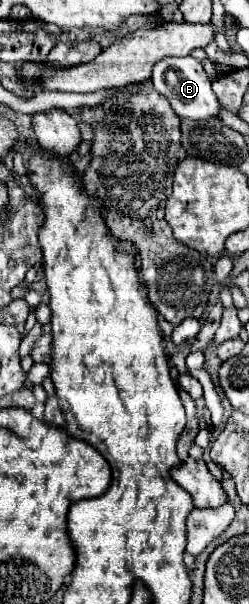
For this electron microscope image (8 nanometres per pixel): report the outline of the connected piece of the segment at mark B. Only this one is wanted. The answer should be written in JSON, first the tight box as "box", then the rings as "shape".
{"box":[152,56,220,122],"shape":[[[192,56],[160,60],[152,72],[152,84],[162,96],[168,98],[172,110],[182,120],[188,118],[188,120],[200,122],[200,120],[208,120],[208,118],[218,118],[218,114],[220,114],[220,104],[216,100],[216,94],[210,88],[210,78],[206,76],[202,64],[198,60],[194,60]]]}

